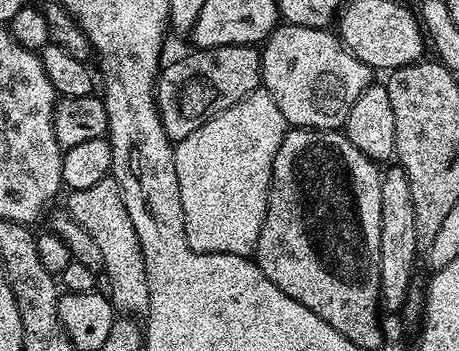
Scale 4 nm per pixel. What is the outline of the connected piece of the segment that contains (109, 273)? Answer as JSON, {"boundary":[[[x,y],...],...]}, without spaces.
{"boundary":[[[113,175],[96,182],[96,186],[88,186],[88,190],[73,190],[69,195],[64,204],[65,211],[77,224],[84,226],[84,230],[88,230],[89,236],[96,241],[100,255],[104,257],[102,272],[110,283],[108,295],[115,313],[145,313],[148,306],[148,274],[144,270],[144,254],[140,250],[140,238],[136,238],[132,218],[128,218],[128,206],[124,206],[120,186]]]}

